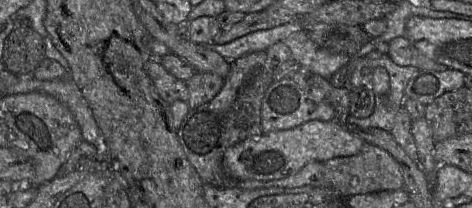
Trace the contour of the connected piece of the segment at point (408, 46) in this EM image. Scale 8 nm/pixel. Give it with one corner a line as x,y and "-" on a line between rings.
406,37
390,41
388,56
400,66
414,66
420,70
436,72
450,69
423,55

